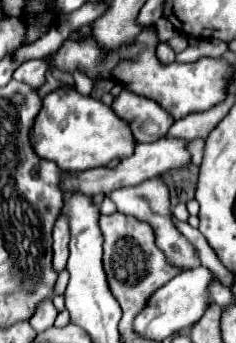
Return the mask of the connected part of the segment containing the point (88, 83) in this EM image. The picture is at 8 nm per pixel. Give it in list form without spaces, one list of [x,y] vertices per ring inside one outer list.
[[[74,71],[74,83],[76,83],[76,89],[78,89],[80,93],[84,93],[84,95],[90,95],[92,85],[94,85],[94,81],[88,79],[88,77],[84,77],[82,71]]]

